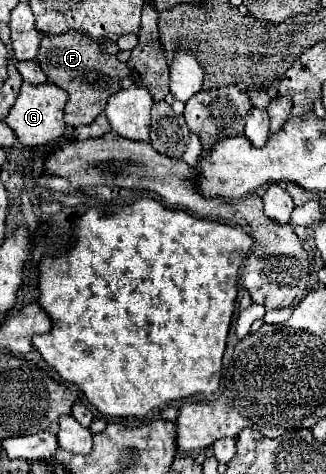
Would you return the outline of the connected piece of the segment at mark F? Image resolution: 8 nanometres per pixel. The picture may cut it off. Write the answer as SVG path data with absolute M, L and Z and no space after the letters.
M66 32L62 36L44 36L40 42L40 52L36 56L40 68L48 80L68 92L68 102L64 108L64 120L68 126L92 124L94 118L104 110L106 98L120 90L120 78L128 76L126 64L116 60L116 56L104 54L90 36L82 32Z

